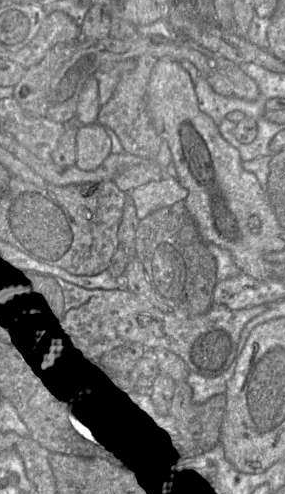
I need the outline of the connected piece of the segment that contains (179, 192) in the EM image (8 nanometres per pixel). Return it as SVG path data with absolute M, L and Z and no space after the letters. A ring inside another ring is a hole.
M169 173L160 180L150 181L133 189L129 194L134 202L137 218L142 220L158 209L184 201L188 190L179 183L176 176Z

